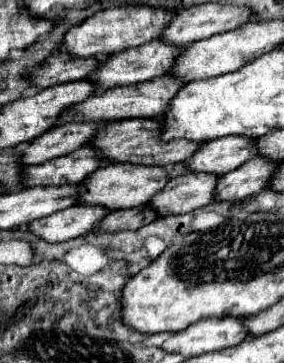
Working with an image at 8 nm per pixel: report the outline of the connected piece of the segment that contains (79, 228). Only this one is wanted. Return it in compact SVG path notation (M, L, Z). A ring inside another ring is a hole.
M68 207L64 211L56 211L46 219L36 219L26 227L20 227L32 235L42 237L48 243L64 243L74 237L88 235L94 229L94 223L102 221L110 211L102 211L102 207Z

